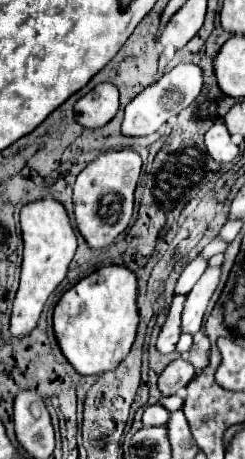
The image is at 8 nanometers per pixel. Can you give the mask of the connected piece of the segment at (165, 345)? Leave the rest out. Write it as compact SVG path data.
M177 294L173 298L173 306L169 310L169 316L167 316L167 322L165 326L161 328L161 334L157 338L157 350L161 354L169 354L175 350L177 342L179 342L179 336L181 336L181 314L183 314L183 302L185 302L185 294Z

